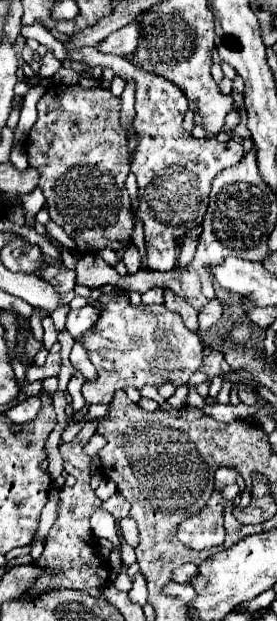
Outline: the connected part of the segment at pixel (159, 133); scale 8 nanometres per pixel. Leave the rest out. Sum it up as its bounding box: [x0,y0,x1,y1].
[21,23,245,271]

